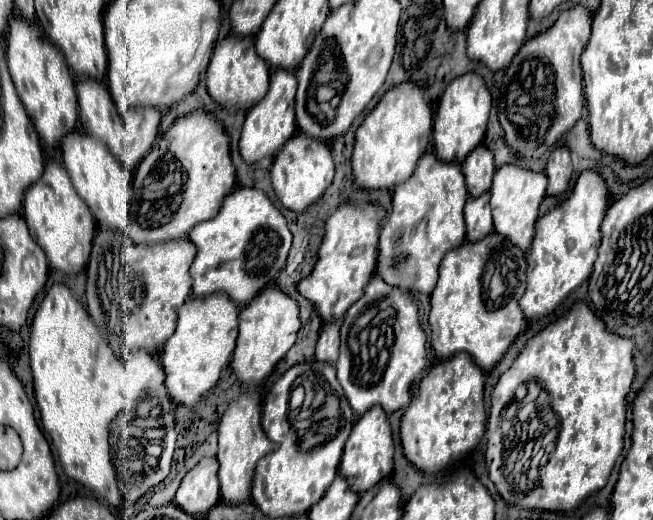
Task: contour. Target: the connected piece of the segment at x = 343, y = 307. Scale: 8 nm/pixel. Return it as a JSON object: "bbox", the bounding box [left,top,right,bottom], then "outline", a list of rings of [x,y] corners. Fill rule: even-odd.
{"bbox":[296,204,386,324],"outline":[[[340,204],[326,222],[326,236],[322,240],[318,262],[308,276],[296,282],[296,290],[310,300],[316,314],[324,324],[346,316],[348,308],[364,296],[364,288],[376,268],[376,246],[380,234],[380,222],[386,212],[374,204]]]}

